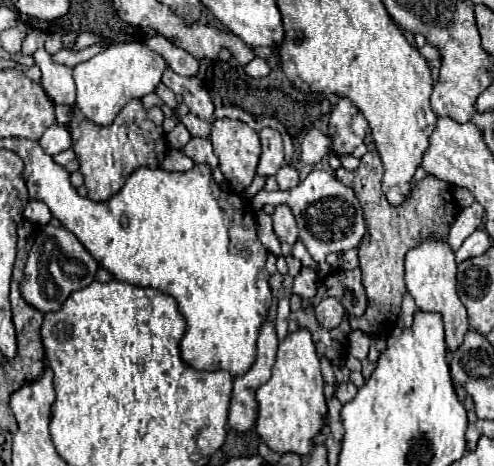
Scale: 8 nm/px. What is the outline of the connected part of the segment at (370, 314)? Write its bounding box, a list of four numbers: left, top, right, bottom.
[336,151,458,337]

